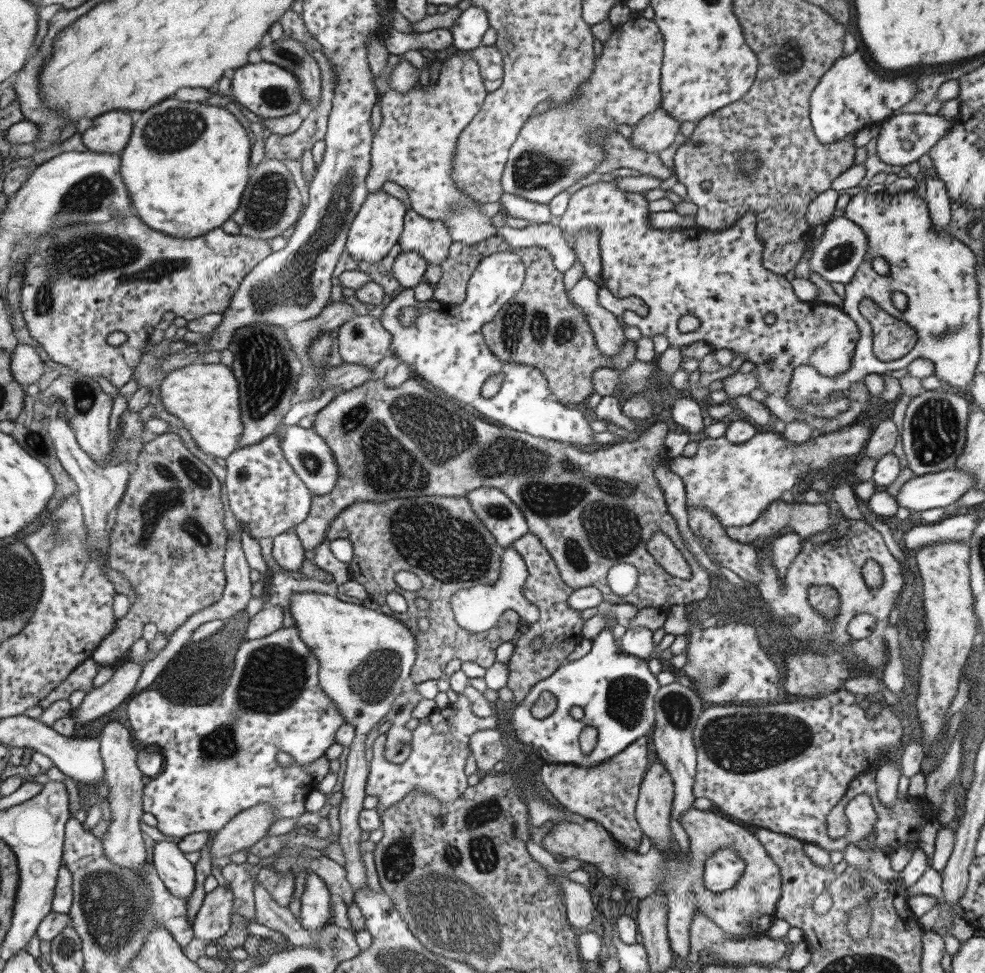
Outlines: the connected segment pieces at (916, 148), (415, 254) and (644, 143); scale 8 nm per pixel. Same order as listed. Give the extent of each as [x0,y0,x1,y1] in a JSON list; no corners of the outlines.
[[876,112,954,166],[393,251,428,290],[628,106,680,153]]

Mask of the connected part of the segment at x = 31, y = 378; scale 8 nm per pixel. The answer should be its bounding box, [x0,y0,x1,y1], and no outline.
[10,344,46,386]

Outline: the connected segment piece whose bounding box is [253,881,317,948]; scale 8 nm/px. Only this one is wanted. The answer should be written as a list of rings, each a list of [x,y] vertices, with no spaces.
[[[254,882],[255,921],[284,934],[293,946],[316,946],[317,933],[311,933],[301,925],[301,919],[296,919],[288,907],[279,906],[272,895]]]

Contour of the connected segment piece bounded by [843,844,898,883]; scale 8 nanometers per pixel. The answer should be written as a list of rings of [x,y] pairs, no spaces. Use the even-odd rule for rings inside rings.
[[[848,844],[843,855],[847,866],[856,867],[862,871],[870,871],[889,883],[891,883],[890,878],[898,876],[890,865],[890,857],[882,850],[862,850],[858,845]]]

